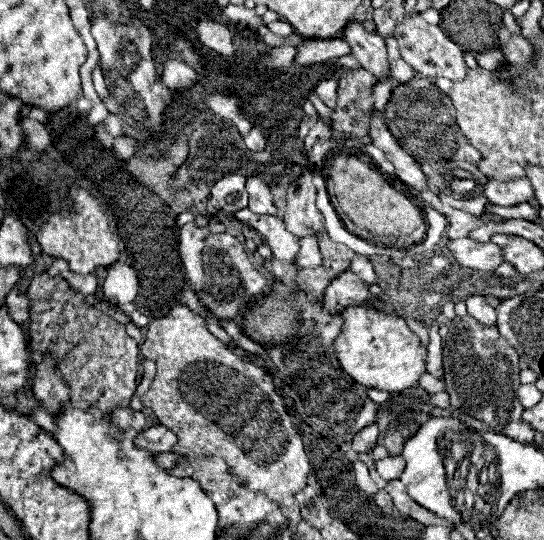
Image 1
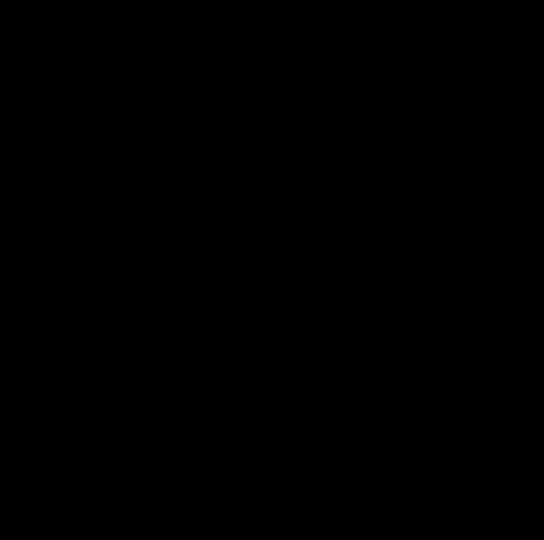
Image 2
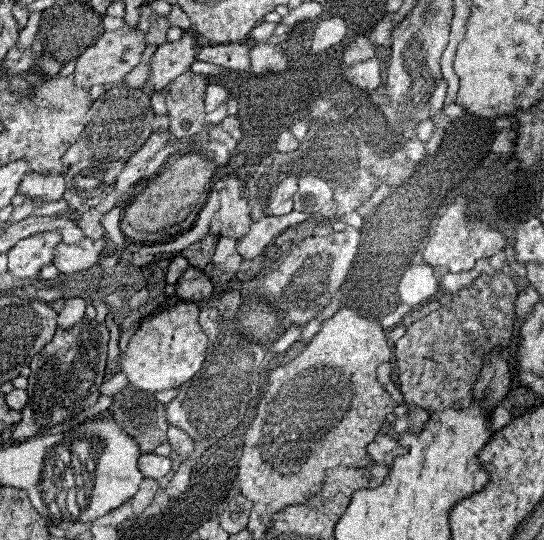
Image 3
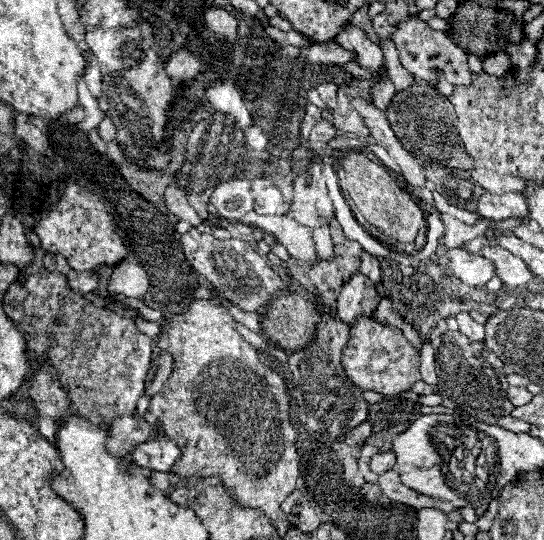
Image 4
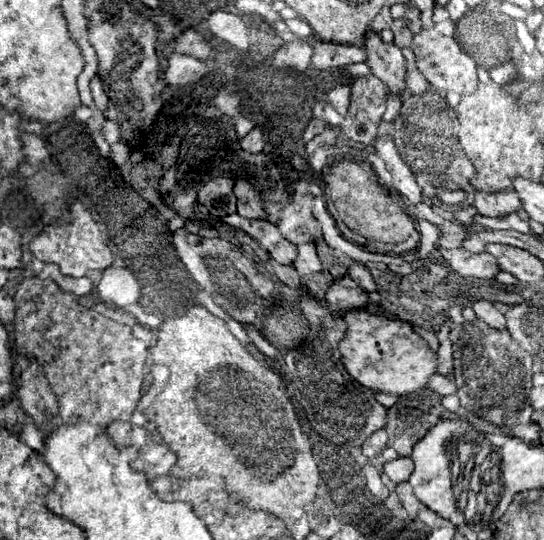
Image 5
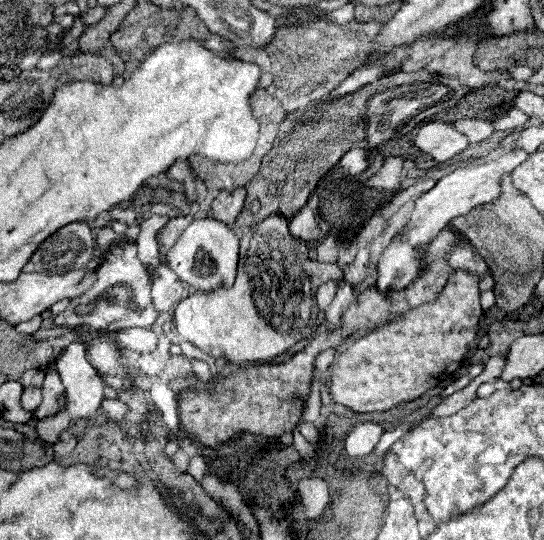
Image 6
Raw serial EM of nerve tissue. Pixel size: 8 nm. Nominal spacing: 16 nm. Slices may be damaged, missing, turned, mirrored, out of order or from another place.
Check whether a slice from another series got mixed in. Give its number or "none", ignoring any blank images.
6

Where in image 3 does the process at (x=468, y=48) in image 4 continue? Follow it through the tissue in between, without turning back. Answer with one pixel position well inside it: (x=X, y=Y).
(x=70, y=27)

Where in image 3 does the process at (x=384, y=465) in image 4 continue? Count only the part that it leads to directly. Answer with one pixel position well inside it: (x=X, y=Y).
(x=151, y=466)

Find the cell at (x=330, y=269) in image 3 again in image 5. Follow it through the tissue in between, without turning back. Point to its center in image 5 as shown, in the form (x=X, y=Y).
(x=239, y=286)

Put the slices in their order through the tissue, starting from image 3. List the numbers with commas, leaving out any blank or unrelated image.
3, 5, 1, 4

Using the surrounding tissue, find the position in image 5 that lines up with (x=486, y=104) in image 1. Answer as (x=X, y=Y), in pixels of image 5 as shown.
(x=488, y=119)

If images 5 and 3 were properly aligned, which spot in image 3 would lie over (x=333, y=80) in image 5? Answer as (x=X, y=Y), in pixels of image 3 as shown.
(x=224, y=80)

